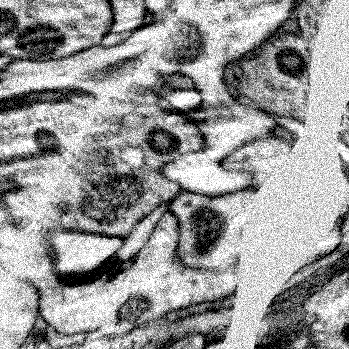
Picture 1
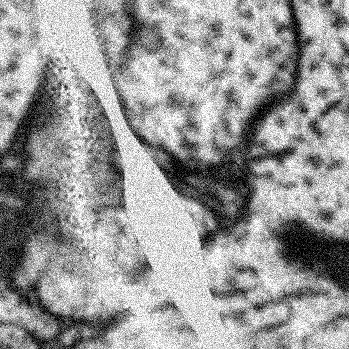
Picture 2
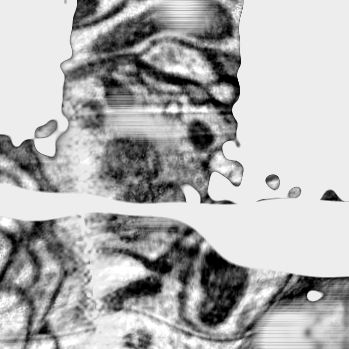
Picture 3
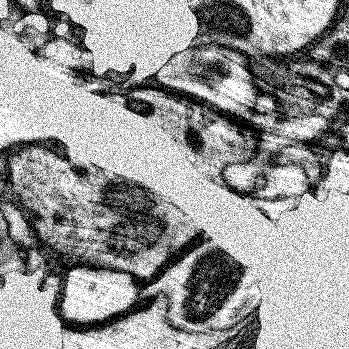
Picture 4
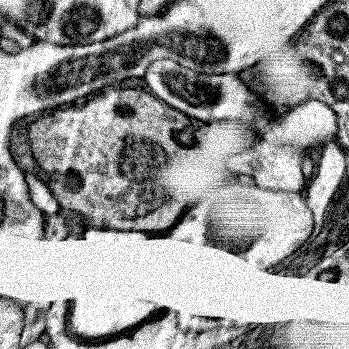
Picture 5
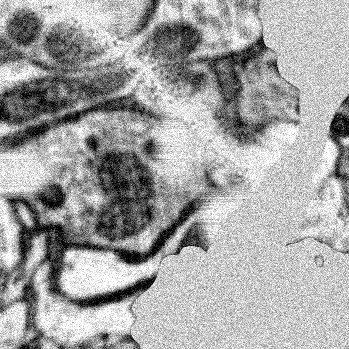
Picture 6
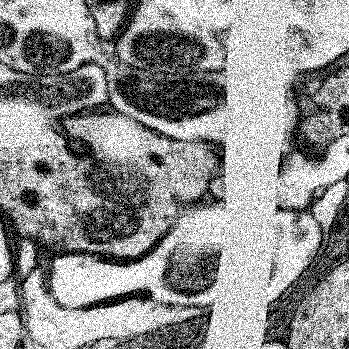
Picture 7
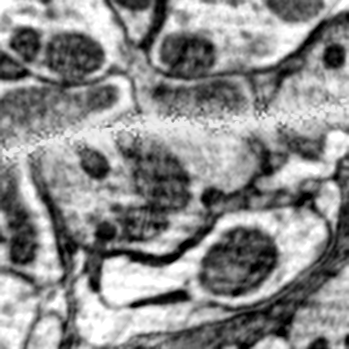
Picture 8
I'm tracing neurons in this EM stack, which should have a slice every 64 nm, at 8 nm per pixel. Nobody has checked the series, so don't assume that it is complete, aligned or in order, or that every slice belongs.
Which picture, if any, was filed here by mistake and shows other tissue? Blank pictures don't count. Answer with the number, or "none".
2

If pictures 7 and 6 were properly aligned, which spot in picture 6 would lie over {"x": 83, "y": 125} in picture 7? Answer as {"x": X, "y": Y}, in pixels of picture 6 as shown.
{"x": 101, "y": 119}

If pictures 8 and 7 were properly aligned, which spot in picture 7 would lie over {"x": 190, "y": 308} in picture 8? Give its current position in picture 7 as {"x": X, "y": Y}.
{"x": 149, "y": 310}

